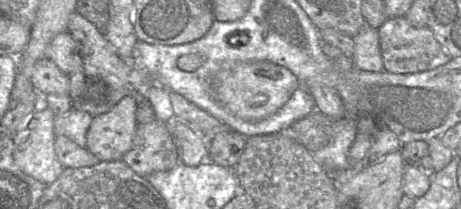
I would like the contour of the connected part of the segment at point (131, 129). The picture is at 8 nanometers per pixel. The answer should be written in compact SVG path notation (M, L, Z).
M125 97L109 112L93 118L86 148L101 162L121 160L132 147L137 126L135 100Z

